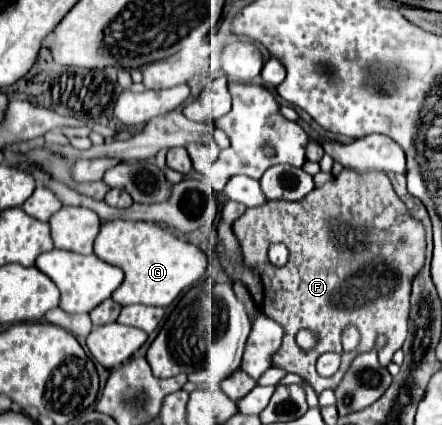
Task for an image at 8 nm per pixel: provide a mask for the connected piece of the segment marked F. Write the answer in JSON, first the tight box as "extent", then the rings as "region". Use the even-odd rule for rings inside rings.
{"extent":[232,169,426,393],"region":[[[342,169],[340,175],[332,177],[322,187],[312,189],[302,201],[266,201],[260,207],[246,209],[232,227],[242,251],[242,281],[246,283],[252,299],[262,299],[260,311],[274,317],[284,327],[284,339],[280,351],[274,355],[274,365],[286,369],[288,373],[300,375],[308,381],[316,393],[324,389],[336,389],[338,381],[344,377],[354,355],[372,351],[376,347],[378,335],[386,335],[386,345],[376,349],[380,363],[386,367],[392,355],[402,347],[408,331],[408,309],[410,309],[410,287],[416,273],[424,265],[426,241],[424,227],[420,221],[412,219],[406,205],[398,199],[392,189],[388,175],[384,173],[356,173],[354,169]],[[274,241],[286,243],[290,257],[284,267],[274,267],[268,261],[268,245]],[[348,325],[354,325],[360,333],[360,343],[352,351],[344,351],[342,333]],[[302,327],[310,327],[318,335],[318,345],[304,353],[294,337]],[[336,351],[342,359],[340,369],[332,377],[320,377],[316,373],[316,361],[322,353]]]}

